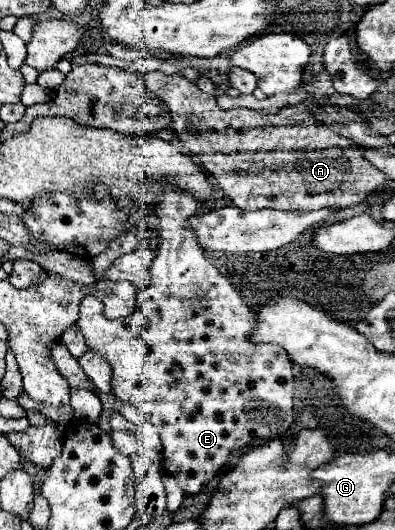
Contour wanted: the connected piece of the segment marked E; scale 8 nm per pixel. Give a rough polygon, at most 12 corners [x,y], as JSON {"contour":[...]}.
{"contour":[[166,188],[152,282],[78,326],[164,470],[288,434],[294,374]]}

